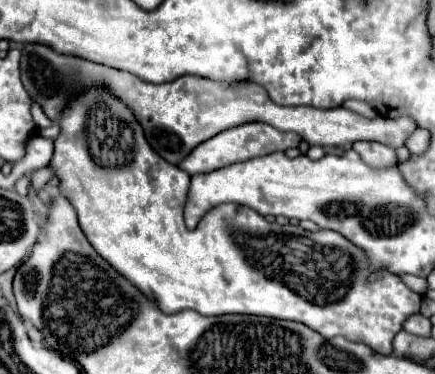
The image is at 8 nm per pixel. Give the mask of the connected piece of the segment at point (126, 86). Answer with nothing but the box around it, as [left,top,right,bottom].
[21,43,417,165]

